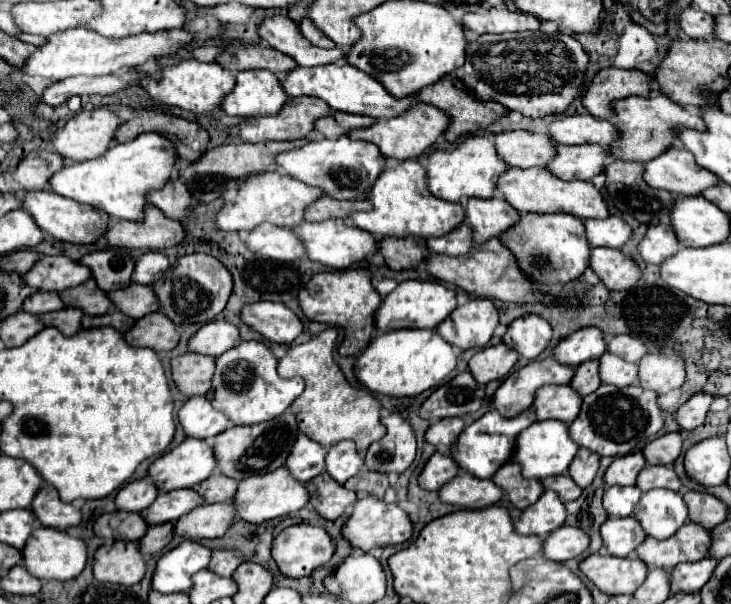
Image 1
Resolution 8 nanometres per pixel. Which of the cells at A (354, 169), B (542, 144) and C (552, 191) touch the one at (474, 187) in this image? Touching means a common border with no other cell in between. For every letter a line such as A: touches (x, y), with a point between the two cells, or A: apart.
A: apart
B: touches (496, 152)
C: touches (496, 177)

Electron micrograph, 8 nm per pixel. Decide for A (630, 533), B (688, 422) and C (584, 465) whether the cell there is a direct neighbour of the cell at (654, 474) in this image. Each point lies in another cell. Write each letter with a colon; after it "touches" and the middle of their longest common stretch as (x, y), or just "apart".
A: apart
B: apart
C: apart

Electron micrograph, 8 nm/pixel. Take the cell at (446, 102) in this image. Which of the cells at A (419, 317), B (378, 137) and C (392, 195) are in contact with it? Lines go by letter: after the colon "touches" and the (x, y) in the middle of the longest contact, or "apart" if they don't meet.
A: apart
B: touches (437, 109)
C: apart

